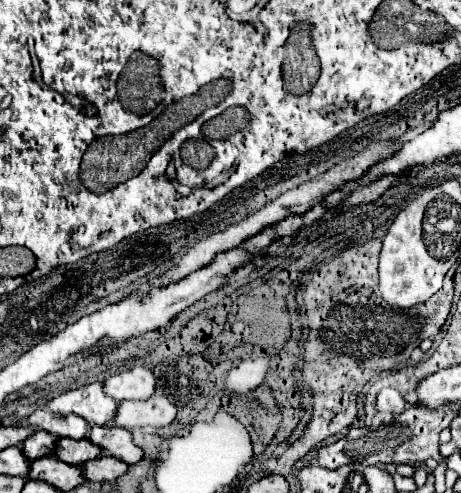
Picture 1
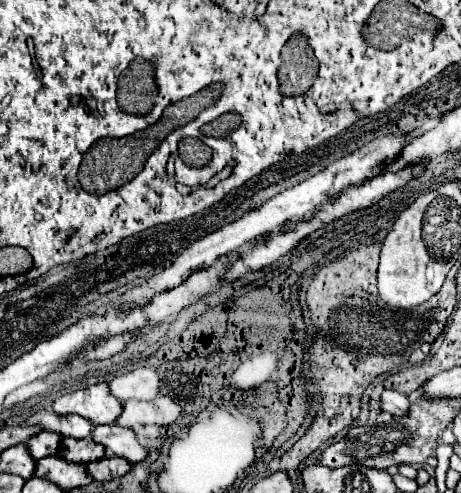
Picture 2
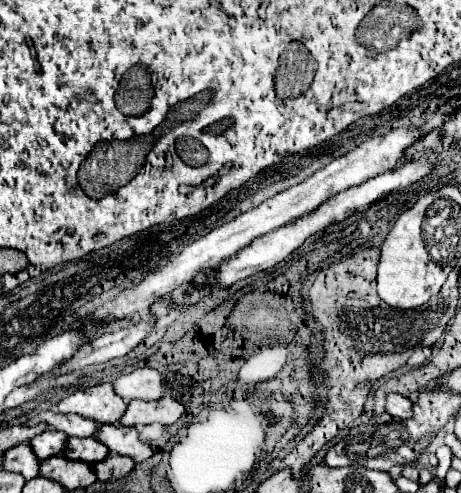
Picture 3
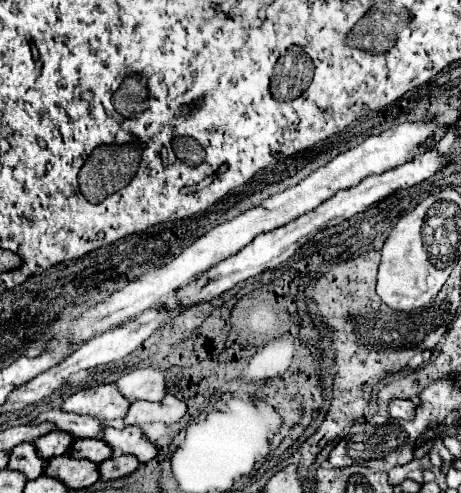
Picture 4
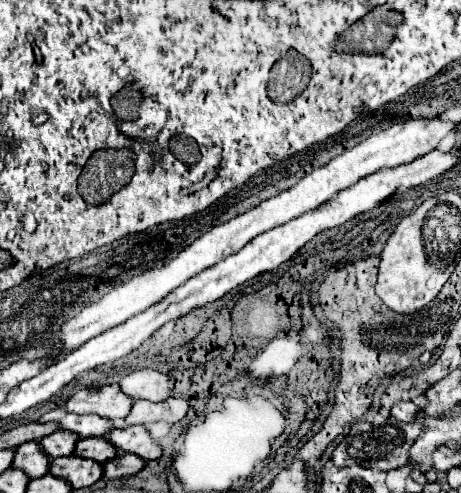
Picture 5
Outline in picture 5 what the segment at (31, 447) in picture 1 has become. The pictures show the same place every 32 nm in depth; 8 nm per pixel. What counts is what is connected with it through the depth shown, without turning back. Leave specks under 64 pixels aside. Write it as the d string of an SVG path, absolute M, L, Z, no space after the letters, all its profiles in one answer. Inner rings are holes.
M56 430L48 436L44 436L38 444L44 450L46 456L58 458L58 456L70 456L72 454L72 446L78 442L78 436L72 436L72 432L64 432L64 430Z

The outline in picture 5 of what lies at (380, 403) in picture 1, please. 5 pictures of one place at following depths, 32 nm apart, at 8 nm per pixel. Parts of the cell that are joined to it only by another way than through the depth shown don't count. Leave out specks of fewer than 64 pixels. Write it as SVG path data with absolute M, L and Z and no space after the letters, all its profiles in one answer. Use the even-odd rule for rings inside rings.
M396 402L394 406L392 406L392 418L396 418L396 420L404 420L404 422L412 422L414 418L416 418L416 412L418 412L418 408L416 408L416 404L414 402Z

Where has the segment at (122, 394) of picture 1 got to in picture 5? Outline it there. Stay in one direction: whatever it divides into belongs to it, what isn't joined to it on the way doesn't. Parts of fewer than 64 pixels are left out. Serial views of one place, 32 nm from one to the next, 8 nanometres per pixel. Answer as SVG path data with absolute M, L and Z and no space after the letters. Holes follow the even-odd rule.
M152 368L134 370L128 376L124 376L118 384L126 396L132 396L132 400L162 402L172 394L168 376Z

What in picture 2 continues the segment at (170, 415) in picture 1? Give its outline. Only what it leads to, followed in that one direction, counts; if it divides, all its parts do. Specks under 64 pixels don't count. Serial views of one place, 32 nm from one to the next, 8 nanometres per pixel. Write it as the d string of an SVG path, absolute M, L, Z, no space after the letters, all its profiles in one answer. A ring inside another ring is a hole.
M156 396L154 400L142 402L142 400L128 400L122 404L122 414L118 416L116 424L124 428L134 428L134 426L146 426L146 424L156 424L156 426L168 426L172 424L182 408L174 404L168 396Z

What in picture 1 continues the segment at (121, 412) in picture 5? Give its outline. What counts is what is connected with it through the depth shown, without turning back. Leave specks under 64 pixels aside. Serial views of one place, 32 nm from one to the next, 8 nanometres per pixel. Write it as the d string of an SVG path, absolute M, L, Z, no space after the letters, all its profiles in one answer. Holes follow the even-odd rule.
M88 384L80 386L76 390L68 390L48 402L48 408L54 414L78 414L82 416L90 426L106 424L116 414L116 400L110 396L104 396L102 384Z

